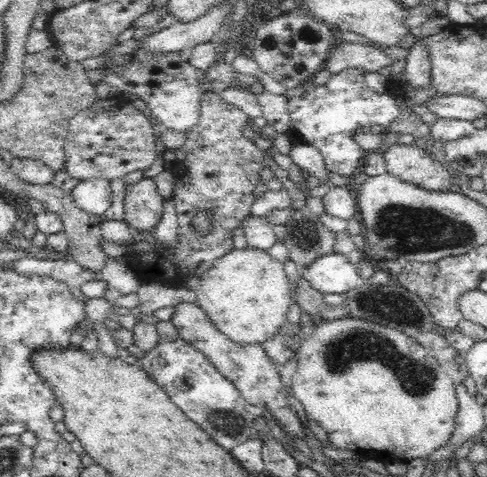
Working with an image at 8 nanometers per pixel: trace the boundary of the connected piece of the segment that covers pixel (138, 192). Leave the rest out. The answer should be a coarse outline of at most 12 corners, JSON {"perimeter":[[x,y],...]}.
{"perimeter":[[152,178],[126,185],[124,221],[132,230],[156,227],[165,199]]}

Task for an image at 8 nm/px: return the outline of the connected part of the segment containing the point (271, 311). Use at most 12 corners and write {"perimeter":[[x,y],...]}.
{"perimeter":[[232,249],[196,293],[221,333],[262,344],[293,300],[285,264]]}

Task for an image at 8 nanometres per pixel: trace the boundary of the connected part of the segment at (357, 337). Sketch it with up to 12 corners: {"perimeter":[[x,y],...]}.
{"perimeter":[[320,321],[293,397],[336,448],[428,457],[454,380],[411,336]]}

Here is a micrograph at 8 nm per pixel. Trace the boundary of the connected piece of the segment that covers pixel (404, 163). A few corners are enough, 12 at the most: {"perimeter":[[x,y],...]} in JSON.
{"perimeter":[[399,143],[382,154],[387,173],[429,192],[454,178],[427,150]]}

